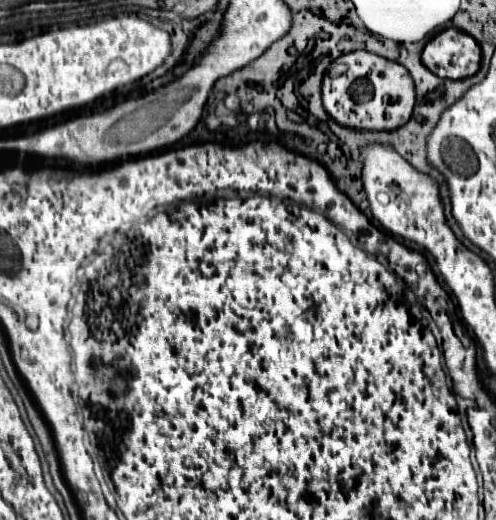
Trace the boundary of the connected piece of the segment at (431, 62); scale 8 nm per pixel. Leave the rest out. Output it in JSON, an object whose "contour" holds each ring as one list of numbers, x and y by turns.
{"contour":[[446,28,426,44,422,64,440,78,468,78,480,68,480,46,470,34]]}

